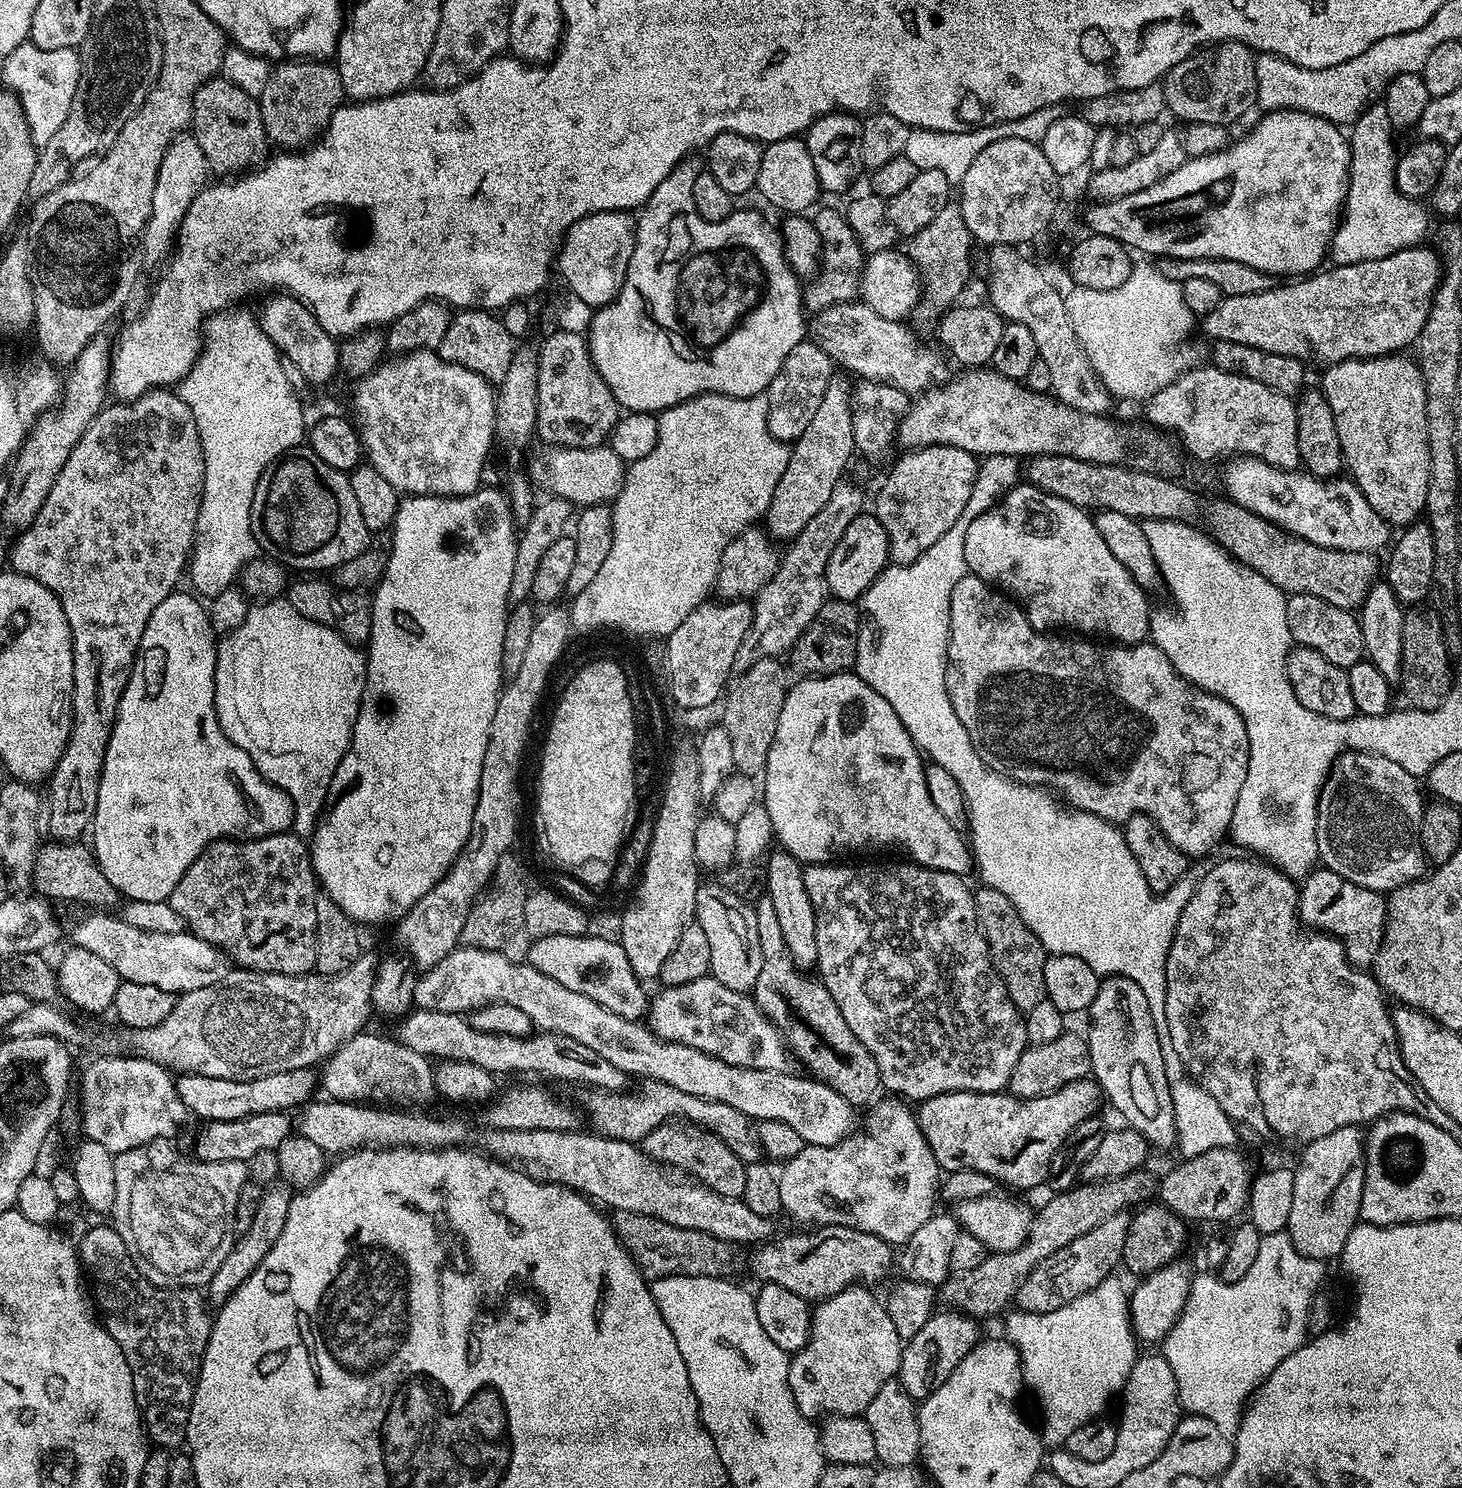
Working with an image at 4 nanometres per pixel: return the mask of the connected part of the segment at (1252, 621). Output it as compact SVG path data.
M1182 520L1143 521L1150 550L1154 550L1162 584L1168 587L1176 612L1156 612L1150 616L1150 640L1166 654L1174 670L1203 692L1221 696L1246 722L1248 764L1246 779L1235 802L1229 828L1231 843L1268 861L1285 876L1302 880L1315 869L1317 854L1317 814L1320 793L1331 775L1337 757L1346 751L1371 752L1397 764L1404 760L1404 724L1416 724L1416 716L1436 716L1436 708L1398 708L1386 715L1362 715L1340 720L1311 713L1295 697L1287 677L1288 654L1294 647L1290 626L1286 626L1288 596L1274 582L1251 568L1241 567L1199 527Z

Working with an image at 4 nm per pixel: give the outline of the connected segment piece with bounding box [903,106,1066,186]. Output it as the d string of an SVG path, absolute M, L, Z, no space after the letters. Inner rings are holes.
M1049 106L1034 110L1034 114L1022 116L1019 120L1010 120L1003 124L991 124L985 128L975 128L969 132L927 132L925 128L913 128L906 138L906 150L903 156L914 162L917 170L939 170L946 174L946 178L952 185L958 186L962 178L966 178L966 170L974 163L974 158L986 150L986 146L993 145L1004 138L1026 138L1026 142L1039 144L1042 138L1046 138L1046 130L1054 126L1058 118L1066 115L1065 109L1060 106Z

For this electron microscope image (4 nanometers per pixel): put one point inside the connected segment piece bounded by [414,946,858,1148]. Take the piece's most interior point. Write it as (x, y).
(467, 978)

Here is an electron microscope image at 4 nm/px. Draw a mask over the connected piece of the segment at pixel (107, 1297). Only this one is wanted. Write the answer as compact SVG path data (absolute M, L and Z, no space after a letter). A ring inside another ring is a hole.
M105 1224L92 1226L86 1238L82 1239L78 1246L80 1263L90 1281L90 1292L98 1305L103 1326L110 1338L118 1342L132 1371L136 1405L140 1407L140 1418L145 1423L147 1437L161 1449L174 1450L172 1448L181 1447L187 1439L196 1380L200 1377L200 1364L204 1361L208 1335L212 1332L212 1320L208 1316L210 1310L205 1297L197 1289L160 1288L157 1284L149 1284L134 1258L130 1258L126 1242L122 1242L115 1227Z

